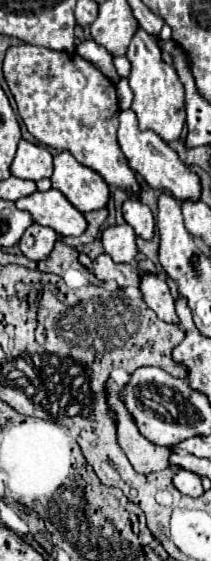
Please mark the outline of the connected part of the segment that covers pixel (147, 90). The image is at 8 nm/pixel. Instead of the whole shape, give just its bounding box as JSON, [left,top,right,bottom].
[127,29,185,143]

